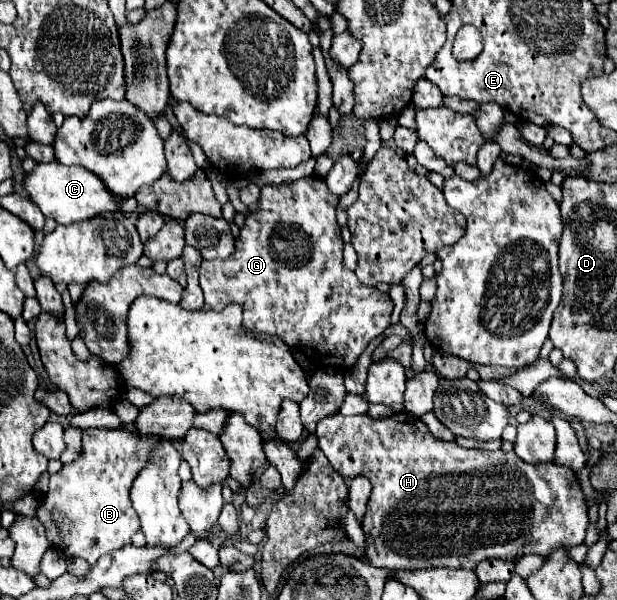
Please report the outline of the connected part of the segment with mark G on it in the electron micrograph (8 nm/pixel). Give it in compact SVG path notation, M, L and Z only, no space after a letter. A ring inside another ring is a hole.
M319 177L263 187L259 211L247 215L241 235L235 241L233 255L225 261L203 261L199 269L199 283L205 293L205 303L213 311L221 311L229 303L243 305L243 327L247 331L275 335L289 347L291 341L297 341L297 349L313 367L347 371L357 363L363 349L389 327L393 301L387 293L361 285L355 273L343 265L341 227L337 227L335 219L337 203L339 197L333 195Z

